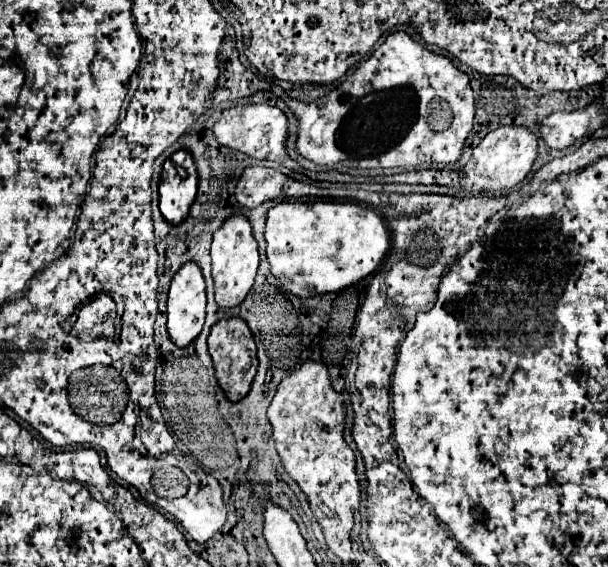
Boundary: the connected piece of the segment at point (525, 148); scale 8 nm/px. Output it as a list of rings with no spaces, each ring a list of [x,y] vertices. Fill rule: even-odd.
[[[501,126],[489,132],[479,146],[475,146],[471,160],[465,164],[459,184],[475,192],[483,190],[507,190],[519,184],[529,172],[537,158],[537,136],[525,126]]]

